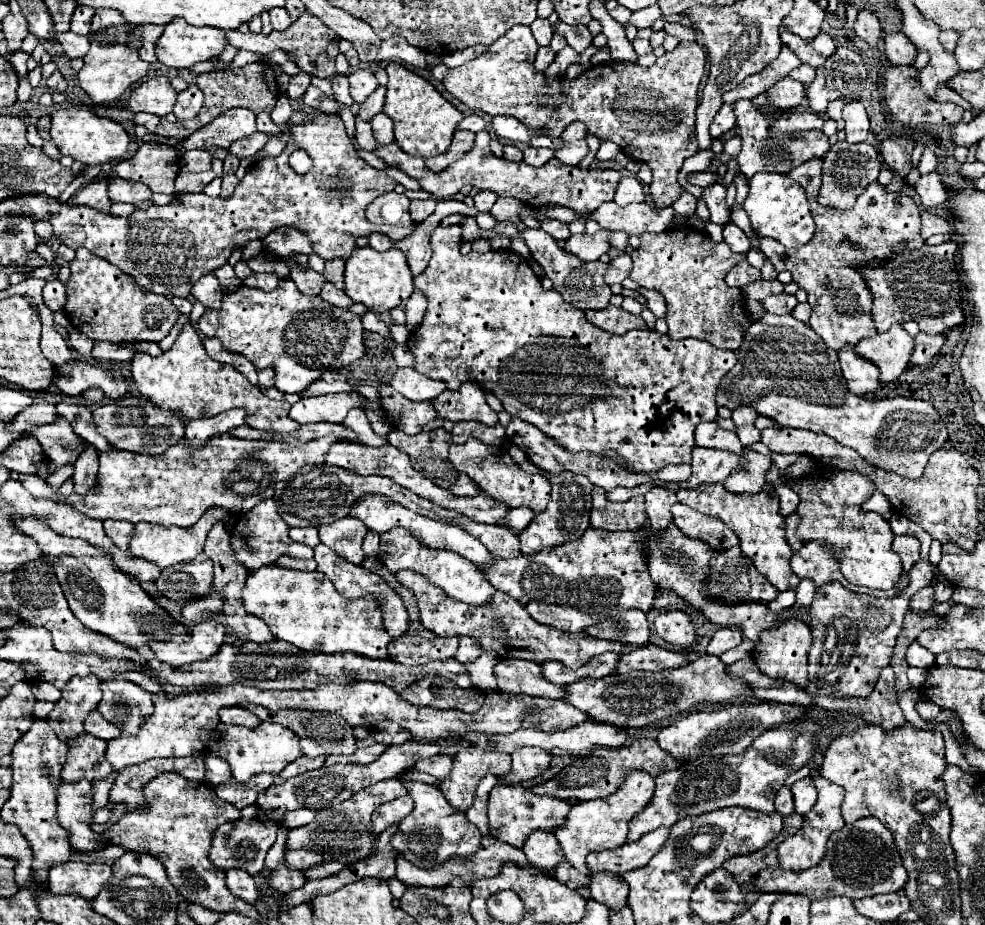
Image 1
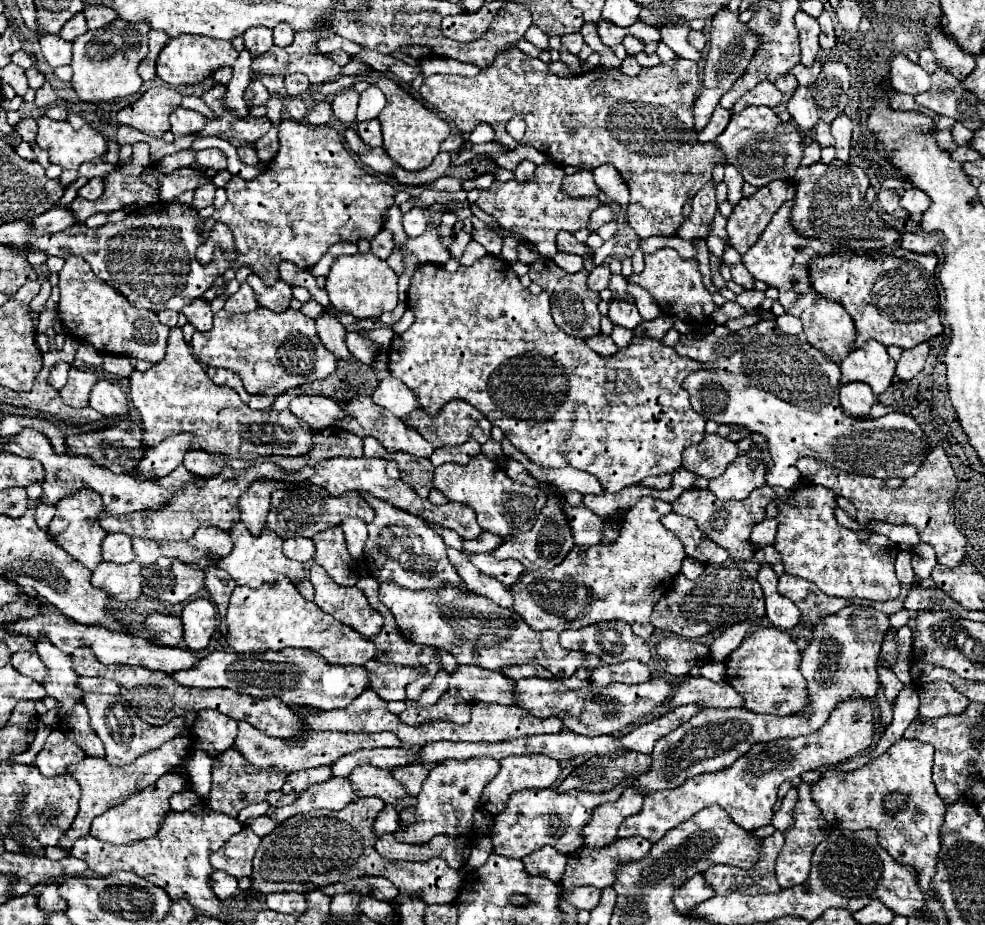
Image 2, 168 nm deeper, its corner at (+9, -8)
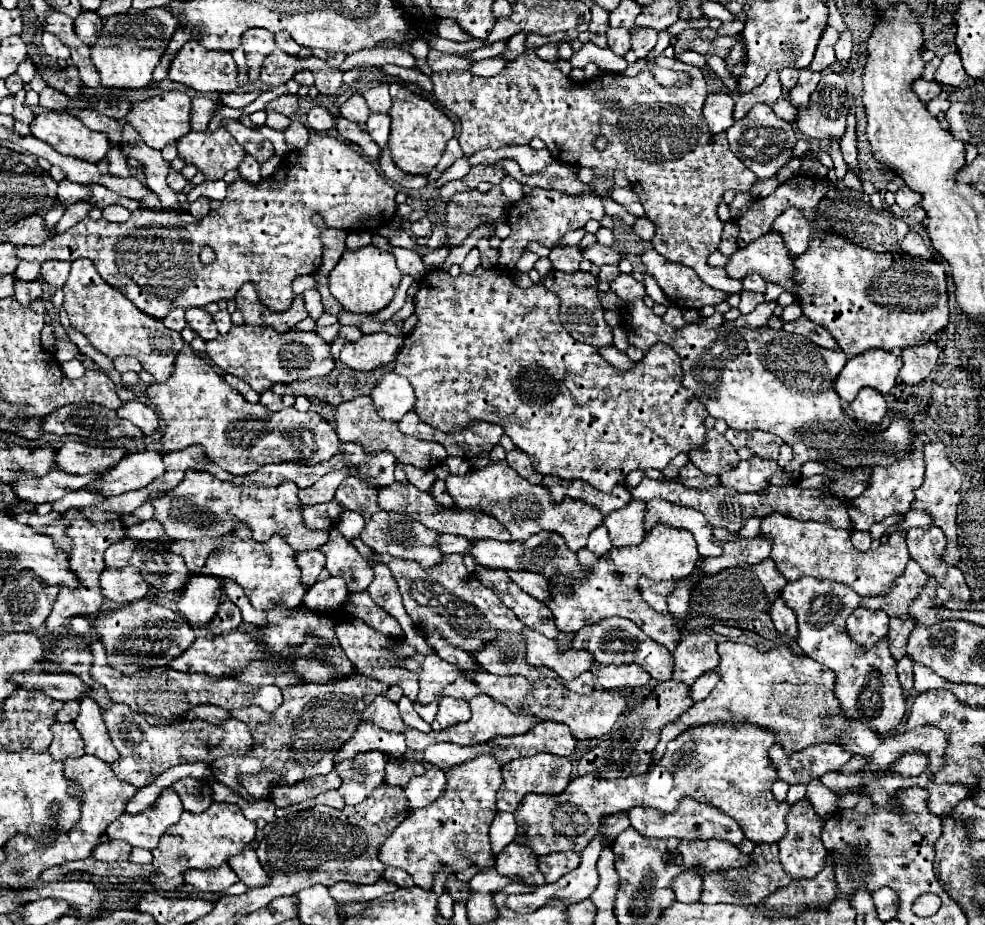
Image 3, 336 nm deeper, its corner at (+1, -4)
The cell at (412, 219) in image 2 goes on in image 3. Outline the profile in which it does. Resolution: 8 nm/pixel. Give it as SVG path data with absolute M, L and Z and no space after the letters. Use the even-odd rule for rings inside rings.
M424 216L424 218L416 220L416 222L412 222L412 224L410 224L410 232L412 232L412 236L416 236L416 238L420 238L420 236L430 236L430 232L432 232L432 220L430 220L428 216Z

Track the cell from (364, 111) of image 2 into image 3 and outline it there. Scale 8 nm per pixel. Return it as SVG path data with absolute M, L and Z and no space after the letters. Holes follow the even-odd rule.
M378 84L370 90L366 90L364 98L368 102L370 112L384 112L384 114L390 112L392 100L390 100L390 94L388 94L388 84Z

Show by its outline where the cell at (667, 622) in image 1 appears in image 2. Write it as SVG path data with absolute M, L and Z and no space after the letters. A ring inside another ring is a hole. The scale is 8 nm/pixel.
M674 636L664 638L656 646L656 656L662 662L664 672L676 678L688 676L694 666L702 666L706 658L710 660L710 652L704 644L692 640L680 640Z

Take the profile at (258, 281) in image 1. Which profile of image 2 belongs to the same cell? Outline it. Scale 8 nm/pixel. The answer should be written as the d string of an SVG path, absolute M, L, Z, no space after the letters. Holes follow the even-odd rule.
M246 282L224 304L226 312L252 312L252 310L256 310L256 306L258 306L258 302L254 298L254 292Z

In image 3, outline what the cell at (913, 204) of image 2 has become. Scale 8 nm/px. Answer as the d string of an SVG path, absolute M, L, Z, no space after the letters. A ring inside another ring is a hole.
M906 184L904 186L900 186L898 188L898 192L896 192L896 204L898 206L902 206L902 208L912 208L912 206L918 206L920 204L920 196L918 196L918 192L914 192L912 188L908 188Z

